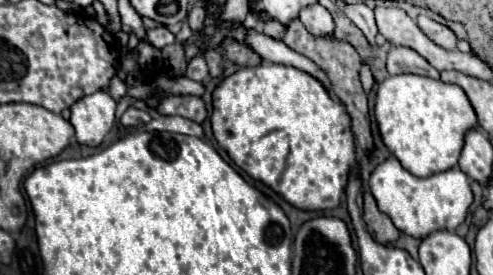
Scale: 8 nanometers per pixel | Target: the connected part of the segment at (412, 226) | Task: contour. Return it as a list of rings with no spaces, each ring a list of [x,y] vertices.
[[[389,156],[383,164],[375,168],[369,180],[369,190],[375,196],[381,212],[389,214],[393,224],[403,234],[413,238],[425,238],[435,230],[453,232],[459,224],[463,224],[469,206],[473,204],[471,182],[463,170],[451,168],[427,178],[417,178],[407,172],[395,156]]]

